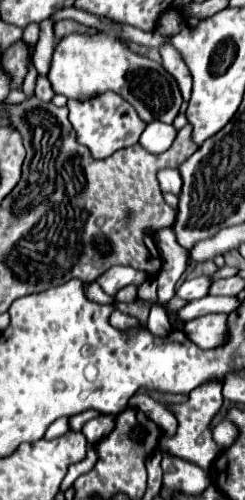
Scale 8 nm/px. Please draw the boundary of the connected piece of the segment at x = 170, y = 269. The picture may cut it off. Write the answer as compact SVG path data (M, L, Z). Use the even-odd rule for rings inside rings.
M162 229L156 235L156 245L162 255L162 271L158 273L158 301L160 305L168 305L174 297L174 285L180 275L186 271L188 249L180 247L172 229Z

